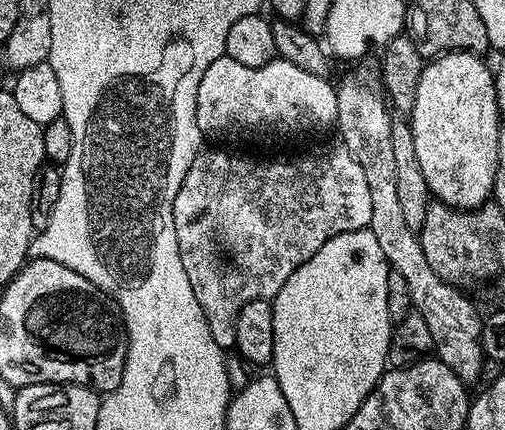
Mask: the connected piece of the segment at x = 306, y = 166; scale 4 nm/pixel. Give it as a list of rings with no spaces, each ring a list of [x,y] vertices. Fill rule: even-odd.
[[[345,149],[328,151],[321,159],[251,159],[248,155],[231,155],[228,151],[201,150],[196,160],[190,165],[178,193],[174,197],[172,206],[174,213],[174,233],[178,233],[178,253],[182,253],[182,265],[186,268],[186,278],[190,280],[190,289],[194,289],[194,297],[198,297],[198,305],[202,305],[202,313],[206,317],[206,325],[210,325],[210,333],[214,341],[225,349],[236,346],[236,318],[242,313],[242,305],[246,301],[258,301],[259,299],[273,299],[286,285],[290,273],[298,269],[298,265],[306,265],[330,237],[338,237],[338,233],[350,233],[371,228],[372,214],[370,213],[369,186],[366,185],[365,174],[355,161],[351,153]]]

